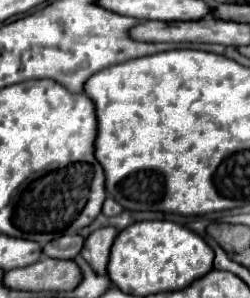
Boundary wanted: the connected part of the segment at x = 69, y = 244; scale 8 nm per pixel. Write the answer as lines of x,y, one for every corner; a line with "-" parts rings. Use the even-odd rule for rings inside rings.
61,235
49,245
43,247
43,253
53,259
73,259
83,249
83,237
81,235

